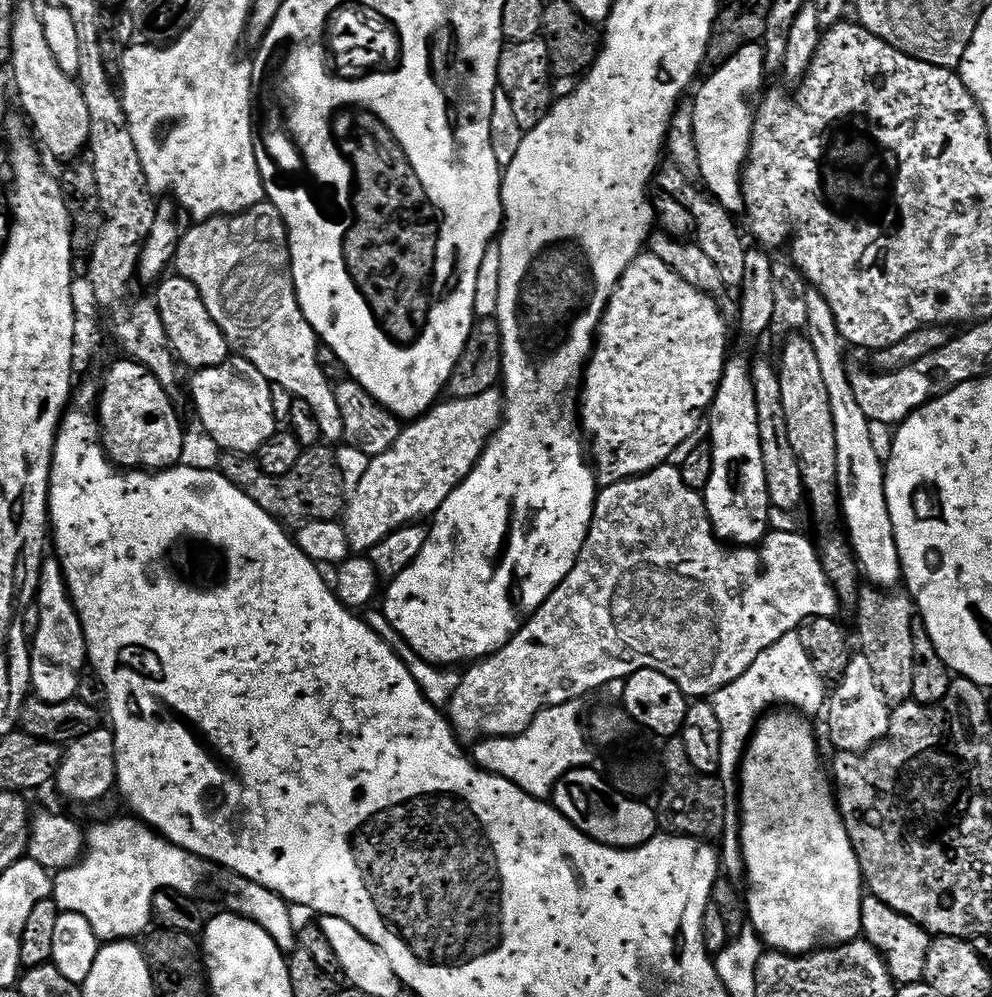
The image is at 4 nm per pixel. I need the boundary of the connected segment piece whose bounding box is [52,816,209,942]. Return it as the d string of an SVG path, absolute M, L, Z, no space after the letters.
M129 816L88 828L81 861L61 869L53 879L52 899L63 912L82 914L104 942L133 939L153 921L153 900L159 892L176 891L193 897L209 865Z

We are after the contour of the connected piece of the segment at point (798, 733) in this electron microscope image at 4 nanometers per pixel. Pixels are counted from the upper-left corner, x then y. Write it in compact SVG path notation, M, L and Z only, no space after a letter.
M795 710L769 711L757 723L738 769L740 848L744 851L744 872L752 891L746 896L746 916L769 949L789 954L807 954L857 939L862 932L860 902L866 895L864 876L840 815L833 785L825 769L820 769L816 736L804 720L807 719Z

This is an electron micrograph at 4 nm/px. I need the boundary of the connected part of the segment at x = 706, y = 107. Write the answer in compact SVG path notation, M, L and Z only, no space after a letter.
M759 43L742 46L738 54L734 54L713 72L716 73L701 86L700 93L694 96L693 106L693 134L701 166L702 184L708 195L722 207L740 210L744 207L742 173L748 163L754 119L753 105L748 105L748 92L759 93L765 87L763 47Z

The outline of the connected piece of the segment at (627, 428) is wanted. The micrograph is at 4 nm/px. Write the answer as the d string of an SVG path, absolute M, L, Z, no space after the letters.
M647 250L630 262L600 320L592 356L578 392L578 424L586 437L586 448L601 485L630 480L659 464L669 463L672 455L679 453L699 430L700 419L703 416L705 419L716 397L729 355L724 325L726 320L720 315L719 304L680 278L666 262Z

